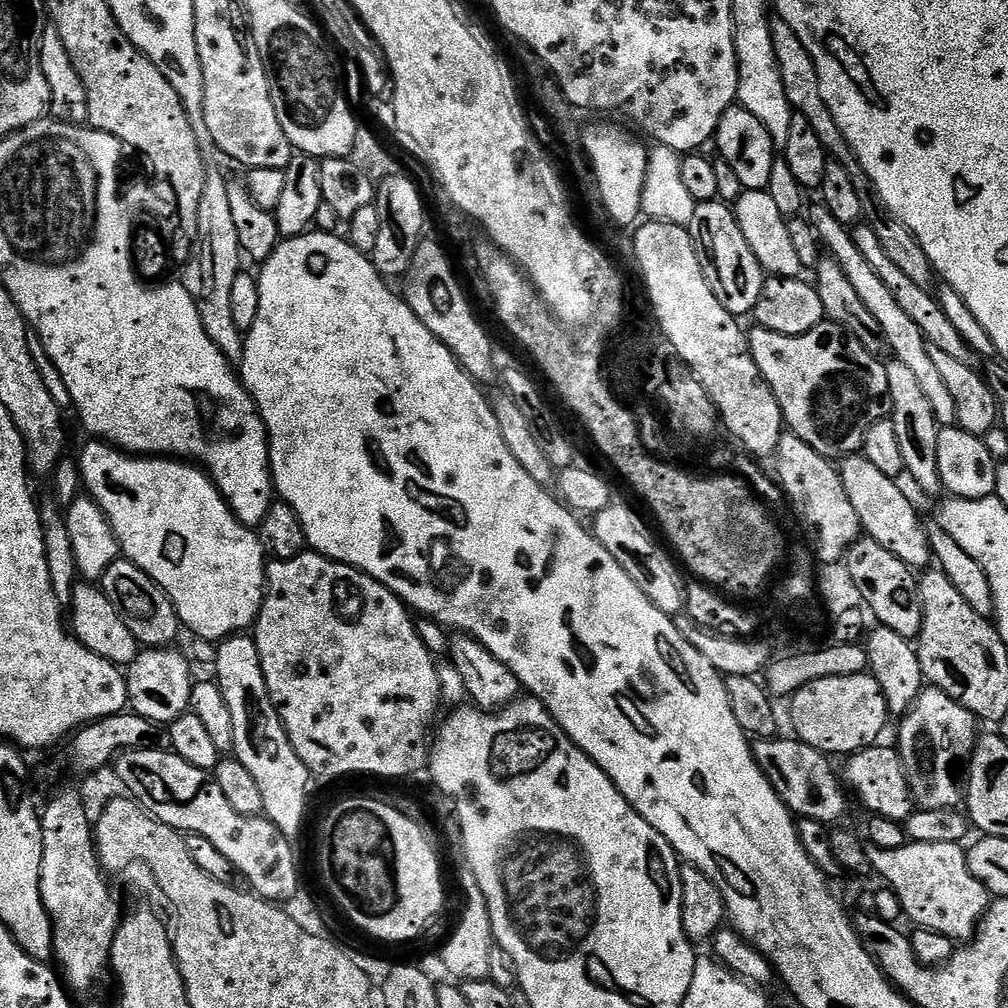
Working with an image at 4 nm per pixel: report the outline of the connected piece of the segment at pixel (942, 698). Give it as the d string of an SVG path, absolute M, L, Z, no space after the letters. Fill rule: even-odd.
M925 686L899 724L898 751L915 807L926 810L959 809L966 796L966 765L972 759L978 739L976 716L942 690Z

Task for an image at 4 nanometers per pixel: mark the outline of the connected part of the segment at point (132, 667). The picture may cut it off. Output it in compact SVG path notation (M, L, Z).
M172 646L141 650L134 658L134 662L127 665L126 668L128 703L131 711L136 712L142 718L153 720L155 724L165 726L173 724L183 712L189 711L190 708L190 694L192 693L192 685L194 683L194 675L192 676L193 665L183 651L180 651L180 653L175 652L176 650L177 649Z

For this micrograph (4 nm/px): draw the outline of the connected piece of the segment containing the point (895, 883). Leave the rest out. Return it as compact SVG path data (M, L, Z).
M906 842L898 850L882 850L881 848L872 848L870 855L872 857L872 871L878 877L881 876L885 880L883 882L893 894L898 897L903 908L903 915L913 920L916 928L929 928L938 934L946 934L953 942L967 942L976 935L976 928L980 924L980 919L984 917L990 903L990 894L982 886L982 882L978 882L978 878L974 878L974 874L970 874L970 866L965 849L960 844L913 844Z

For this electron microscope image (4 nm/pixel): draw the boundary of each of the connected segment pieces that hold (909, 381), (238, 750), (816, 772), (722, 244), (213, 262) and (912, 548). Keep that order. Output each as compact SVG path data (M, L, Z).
M892 358L889 361L884 364L888 383L887 403L890 405L890 419L898 437L898 447L902 449L907 479L912 479L928 496L941 495L944 492L942 474L938 474L938 434L941 425L934 418L934 410L930 410L930 401L920 388L918 378L914 378L912 371L901 360Z
M233 634L219 641L214 671L214 679L226 698L226 706L230 706L230 719L234 722L232 752L235 759L250 770L262 794L263 815L274 822L284 836L296 838L304 828L304 815L308 812L310 773L302 758L298 758L280 721L280 711L270 698L255 639L248 634Z
M780 739L756 740L752 744L752 752L762 774L766 774L770 786L774 786L784 805L797 817L835 826L843 818L848 804L844 801L845 789L842 787L841 777L839 780L832 769L833 761L825 753L814 750L814 746L803 744L801 740Z
M724 202L697 203L687 229L696 244L700 265L706 274L706 282L710 282L710 290L714 290L714 298L718 298L718 302L722 302L722 306L726 306L734 317L744 318L747 312L748 315L755 313L766 273L758 258L754 258L754 250L746 246L746 238L742 238L735 211Z
M215 166L209 167L206 187L202 190L202 202L198 206L196 239L190 244L192 257L184 268L182 283L190 298L194 298L198 318L202 318L202 326L206 334L210 334L214 346L222 350L229 362L238 362L244 357L245 333L234 326L234 314L230 310L230 289L234 286L234 278L242 271L242 253L230 211L230 197L226 195L228 181L229 177L223 176Z
M863 454L843 457L838 471L842 486L846 486L846 495L850 497L850 506L854 506L854 514L858 514L860 519L861 529L874 542L886 546L890 554L906 562L909 568L927 569L934 560L928 541L928 530L925 521L920 521L915 506L908 501L907 494L896 485L899 483L893 477L882 474L882 470L870 466Z

